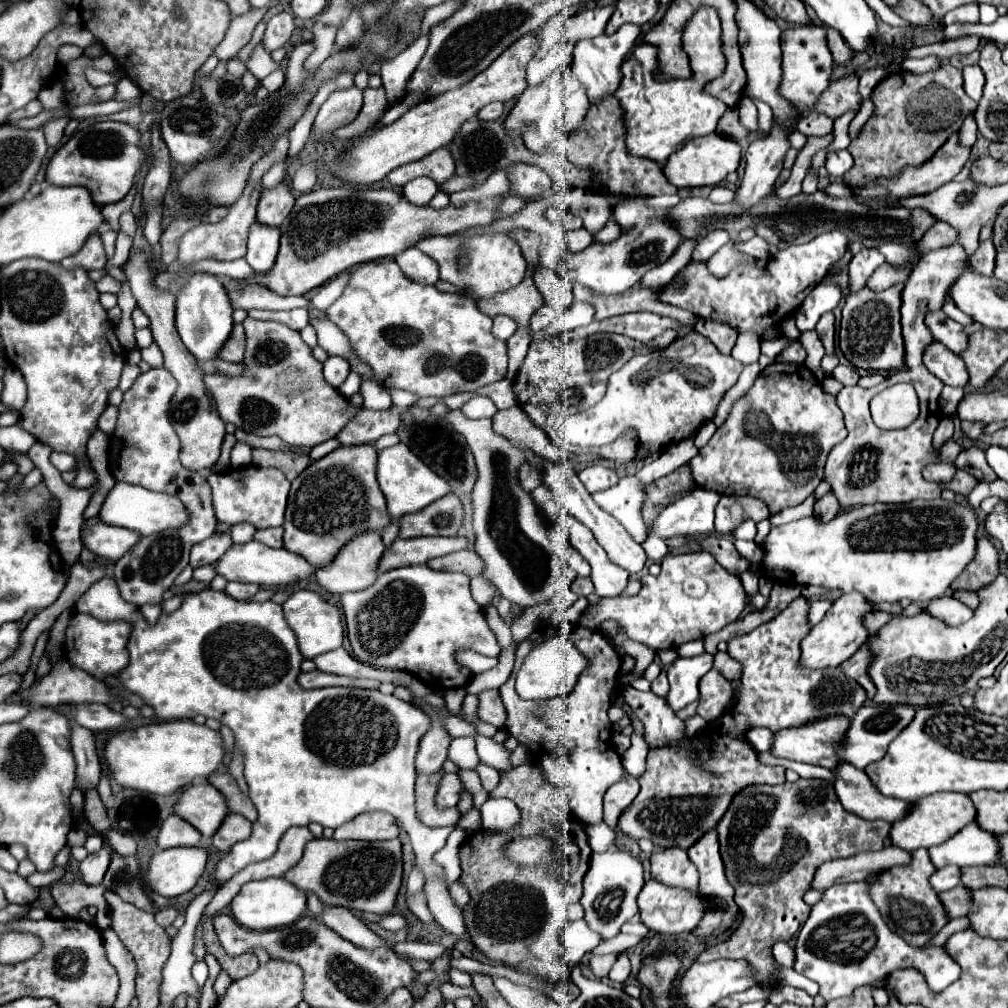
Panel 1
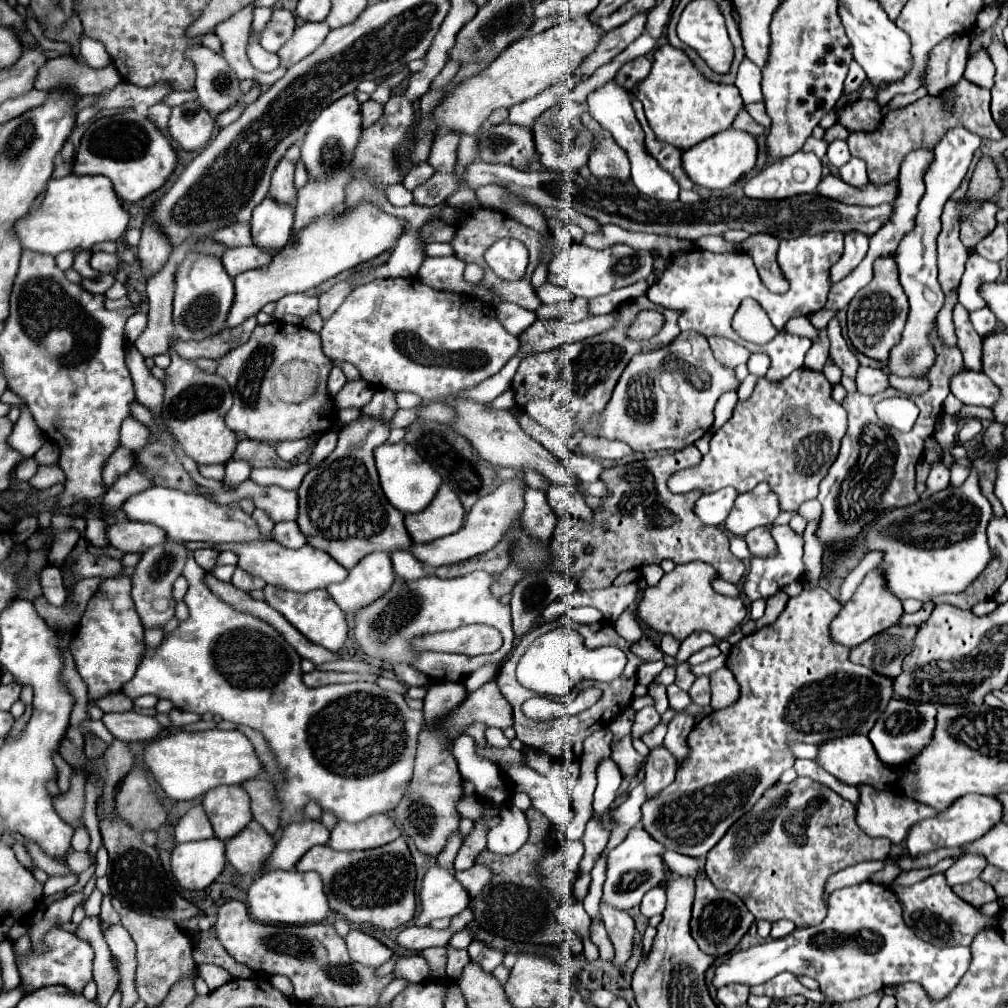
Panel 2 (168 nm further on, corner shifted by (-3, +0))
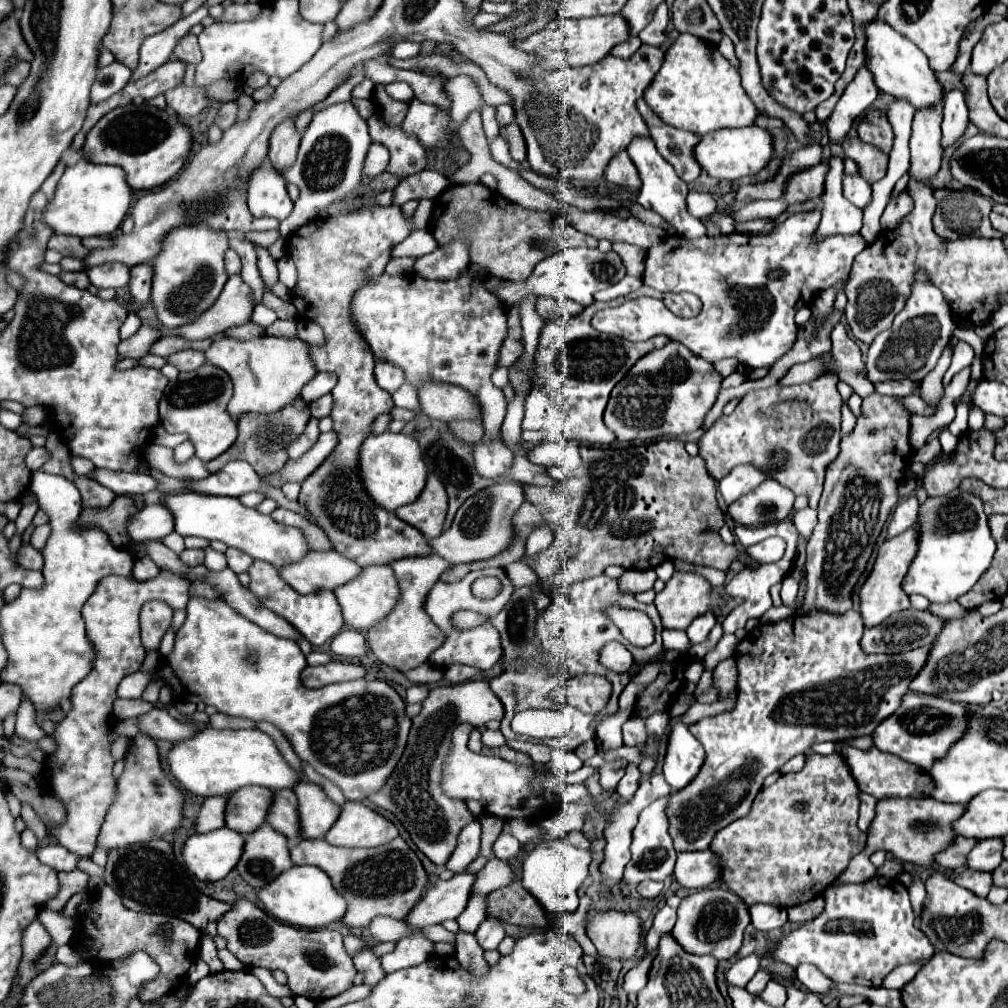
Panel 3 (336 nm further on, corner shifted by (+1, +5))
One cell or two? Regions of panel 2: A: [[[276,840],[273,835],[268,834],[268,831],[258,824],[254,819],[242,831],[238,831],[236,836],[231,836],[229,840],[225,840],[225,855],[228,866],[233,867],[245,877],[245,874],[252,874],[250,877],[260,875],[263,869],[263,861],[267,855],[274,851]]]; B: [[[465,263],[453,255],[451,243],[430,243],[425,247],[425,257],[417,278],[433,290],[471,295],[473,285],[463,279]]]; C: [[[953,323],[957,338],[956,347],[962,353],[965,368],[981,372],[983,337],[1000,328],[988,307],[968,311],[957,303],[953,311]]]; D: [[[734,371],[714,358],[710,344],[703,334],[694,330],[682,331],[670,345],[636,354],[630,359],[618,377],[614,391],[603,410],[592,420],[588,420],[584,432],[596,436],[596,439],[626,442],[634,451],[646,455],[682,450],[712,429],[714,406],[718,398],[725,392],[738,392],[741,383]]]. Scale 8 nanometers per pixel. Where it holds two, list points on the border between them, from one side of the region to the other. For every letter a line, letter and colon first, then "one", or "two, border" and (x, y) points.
A: one
B: two, border (425, 255), (439, 256), (453, 255)
C: two, border (969, 311), (968, 316), (972, 327), (982, 337)
D: one

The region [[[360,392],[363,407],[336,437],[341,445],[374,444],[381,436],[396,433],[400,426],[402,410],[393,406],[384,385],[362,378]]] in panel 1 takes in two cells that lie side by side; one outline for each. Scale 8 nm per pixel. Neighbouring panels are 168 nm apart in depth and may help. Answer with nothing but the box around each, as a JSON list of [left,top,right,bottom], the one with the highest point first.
[[360,378,392,410],[336,406,402,446]]

